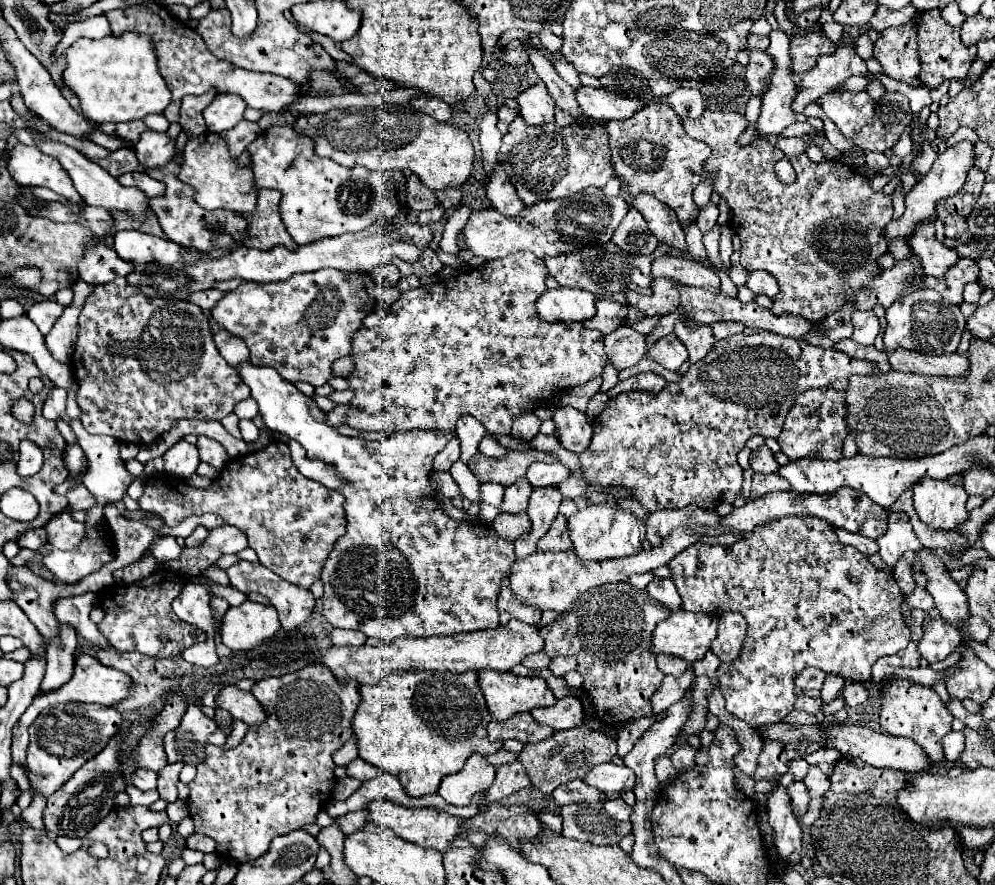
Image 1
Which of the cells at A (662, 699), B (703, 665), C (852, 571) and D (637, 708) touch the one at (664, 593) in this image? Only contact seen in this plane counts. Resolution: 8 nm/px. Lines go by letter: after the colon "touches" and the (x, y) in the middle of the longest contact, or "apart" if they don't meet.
A: apart
B: apart
C: touches (677, 591)
D: touches (659, 603)

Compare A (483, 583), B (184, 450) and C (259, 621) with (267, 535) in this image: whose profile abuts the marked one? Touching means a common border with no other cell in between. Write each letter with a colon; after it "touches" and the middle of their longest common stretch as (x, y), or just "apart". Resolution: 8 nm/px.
A: touches (339, 536)
B: touches (175, 476)
C: apart

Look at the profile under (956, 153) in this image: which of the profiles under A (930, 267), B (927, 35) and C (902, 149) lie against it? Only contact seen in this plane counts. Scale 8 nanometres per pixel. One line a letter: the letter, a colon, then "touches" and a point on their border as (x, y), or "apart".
A: touches (917, 224)
B: apart
C: apart

